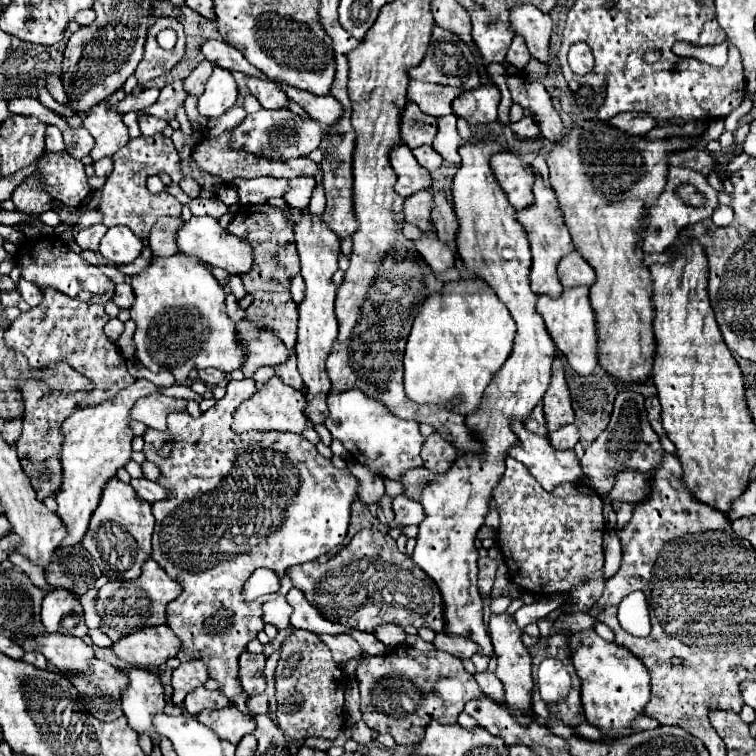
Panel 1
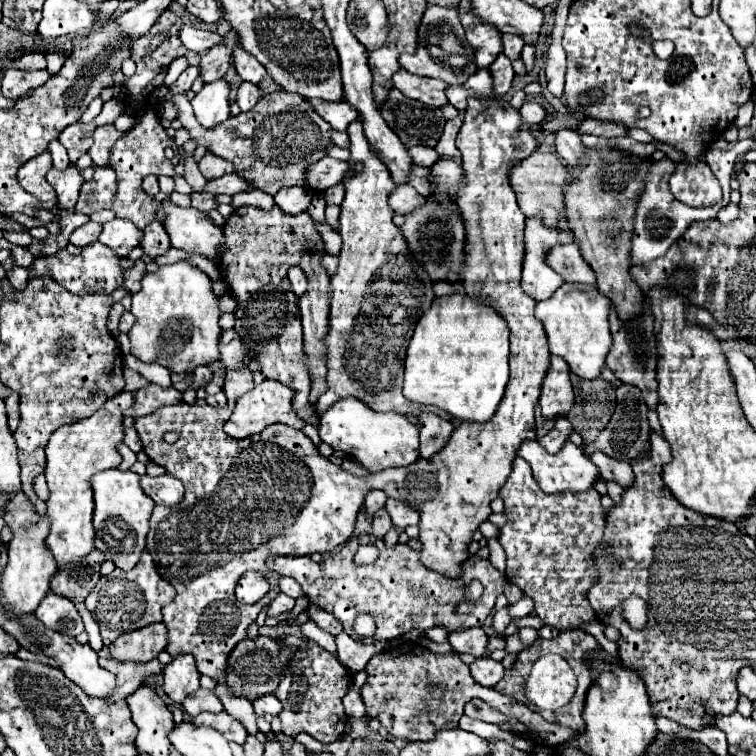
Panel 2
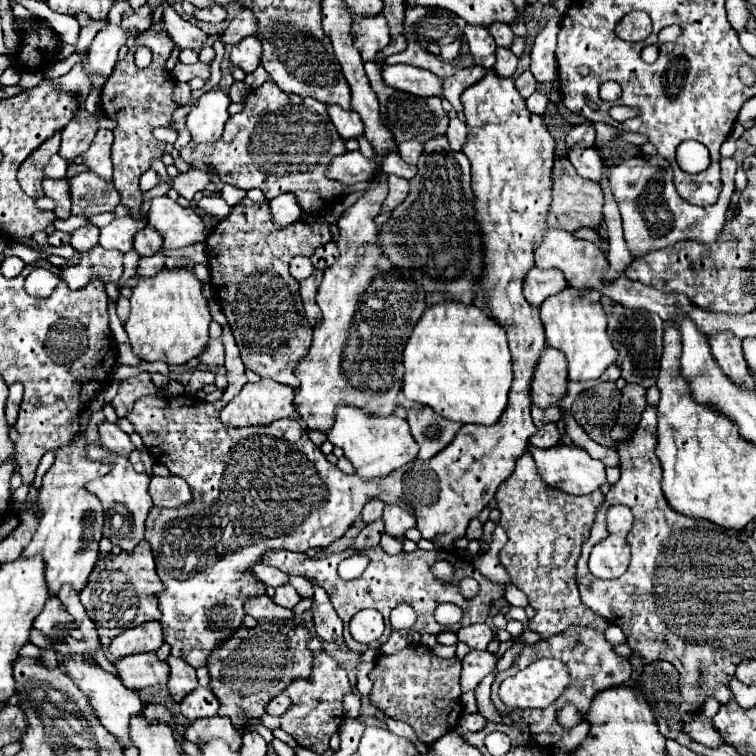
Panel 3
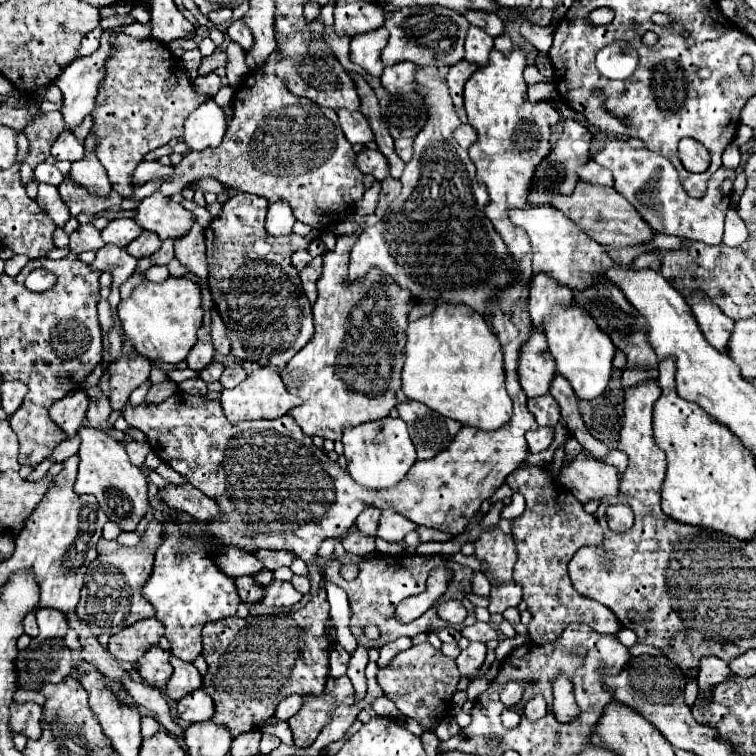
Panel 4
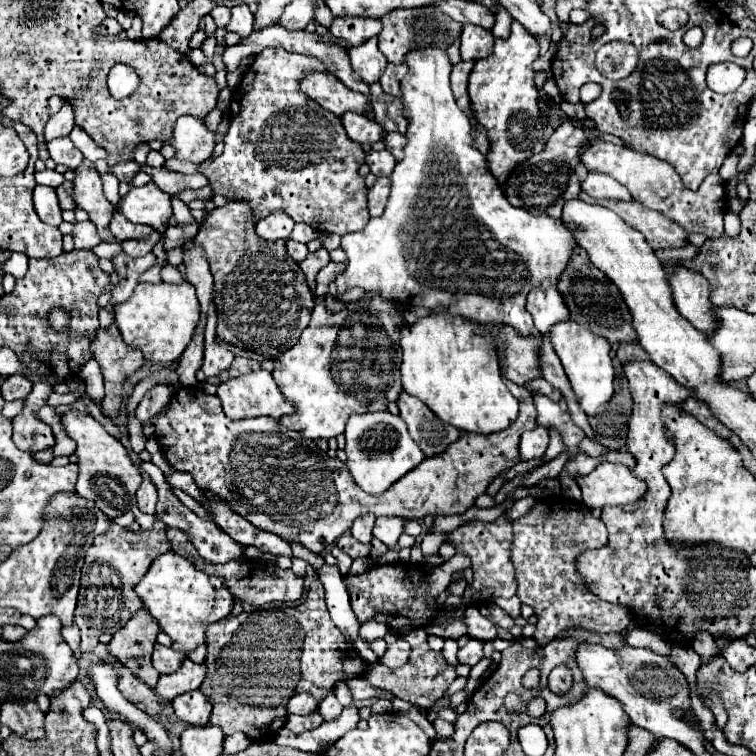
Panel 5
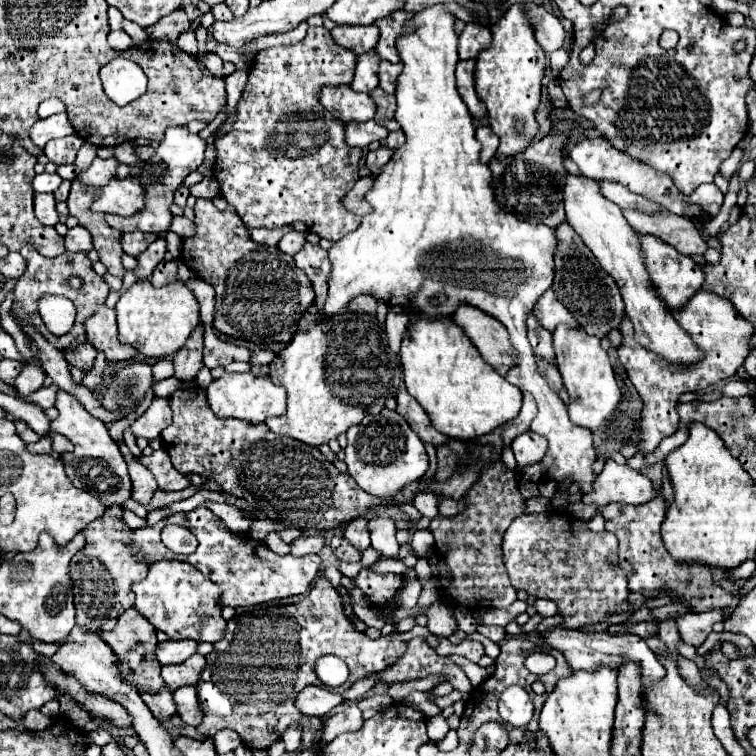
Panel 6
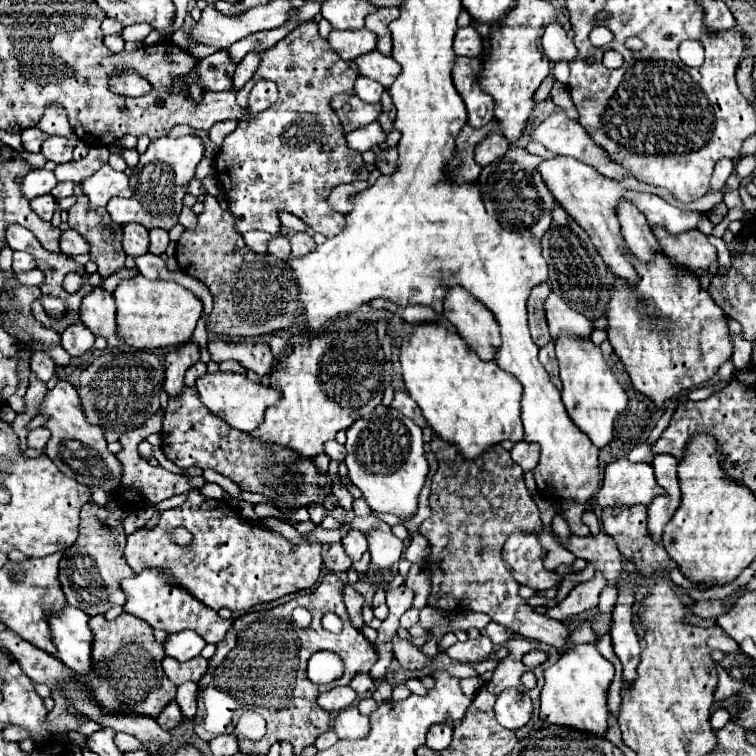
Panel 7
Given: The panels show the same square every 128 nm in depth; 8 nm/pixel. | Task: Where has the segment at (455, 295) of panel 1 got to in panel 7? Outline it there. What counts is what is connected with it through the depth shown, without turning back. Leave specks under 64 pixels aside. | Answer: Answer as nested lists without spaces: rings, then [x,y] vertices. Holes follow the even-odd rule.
[[[440,322],[414,326],[412,336],[402,342],[400,364],[406,392],[418,402],[432,430],[452,440],[464,456],[476,458],[502,440],[522,440],[520,382],[494,362],[480,360],[452,326]]]

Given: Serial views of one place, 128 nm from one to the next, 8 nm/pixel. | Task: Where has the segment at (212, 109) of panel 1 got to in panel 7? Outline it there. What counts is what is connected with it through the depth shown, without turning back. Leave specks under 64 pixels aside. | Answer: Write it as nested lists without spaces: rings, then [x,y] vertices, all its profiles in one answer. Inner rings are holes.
[[[162,136],[158,140],[152,140],[130,176],[130,188],[134,192],[132,198],[112,198],[106,206],[110,218],[120,226],[136,222],[148,230],[154,228],[170,230],[172,226],[178,224],[178,214],[182,210],[182,198],[186,194],[186,186],[194,178],[194,170],[202,158],[204,158],[204,144],[198,136],[182,136],[182,138]]]

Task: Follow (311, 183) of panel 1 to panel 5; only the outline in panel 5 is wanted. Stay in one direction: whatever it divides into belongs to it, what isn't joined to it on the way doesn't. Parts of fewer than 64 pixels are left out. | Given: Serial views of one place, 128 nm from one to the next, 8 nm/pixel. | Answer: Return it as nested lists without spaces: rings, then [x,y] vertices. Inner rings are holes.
[[[272,212],[256,224],[256,232],[264,236],[264,240],[280,240],[288,238],[294,228],[294,220],[284,212]]]

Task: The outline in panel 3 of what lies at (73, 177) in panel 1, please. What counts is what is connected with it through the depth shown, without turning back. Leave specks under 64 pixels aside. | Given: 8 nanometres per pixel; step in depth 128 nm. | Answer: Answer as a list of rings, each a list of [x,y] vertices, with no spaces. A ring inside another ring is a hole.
[[[46,178],[42,182],[42,186],[44,186],[46,196],[56,202],[54,214],[58,218],[70,218],[70,186],[68,186],[68,180],[66,178],[62,178],[62,180]]]

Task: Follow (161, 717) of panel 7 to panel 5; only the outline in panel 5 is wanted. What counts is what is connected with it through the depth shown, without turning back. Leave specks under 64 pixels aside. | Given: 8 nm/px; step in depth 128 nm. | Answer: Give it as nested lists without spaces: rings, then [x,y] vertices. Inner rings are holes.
[[[118,660],[112,662],[114,668],[118,668],[118,690],[136,706],[140,708],[142,712],[150,714],[150,716],[156,716],[160,714],[162,710],[162,704],[158,702],[154,690],[144,684],[138,676],[134,676],[124,664],[120,664]]]

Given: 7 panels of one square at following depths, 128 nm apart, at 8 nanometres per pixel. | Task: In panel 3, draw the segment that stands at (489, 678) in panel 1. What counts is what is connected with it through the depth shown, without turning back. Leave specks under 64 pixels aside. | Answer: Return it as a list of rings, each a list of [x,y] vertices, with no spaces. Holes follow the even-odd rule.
[[[470,652],[462,660],[462,692],[474,690],[484,676],[496,672],[496,656],[490,652]]]

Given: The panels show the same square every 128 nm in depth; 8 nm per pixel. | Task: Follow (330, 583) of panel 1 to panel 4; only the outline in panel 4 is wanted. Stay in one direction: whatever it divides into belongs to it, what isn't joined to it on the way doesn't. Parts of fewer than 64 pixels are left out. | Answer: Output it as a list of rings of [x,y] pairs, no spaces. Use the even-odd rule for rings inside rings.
[[[260,550],[260,552],[256,552],[256,558],[258,558],[270,572],[274,572],[274,570],[280,568],[280,566],[290,566],[292,560],[296,558],[296,554],[294,554],[294,552],[284,552],[284,550],[280,550],[280,552]],[[405,553],[399,556],[377,555],[364,560],[360,560],[360,558],[356,558],[356,556],[348,556],[348,558],[354,560],[354,562],[358,562],[358,566],[360,566],[360,574],[358,574],[356,580],[346,582],[346,580],[340,576],[342,560],[330,560],[328,564],[324,564],[324,566],[320,568],[320,572],[322,572],[322,578],[324,578],[326,582],[332,582],[332,584],[344,588],[344,592],[348,594],[348,602],[350,602],[350,610],[352,610],[350,632],[356,636],[358,646],[382,648],[384,644],[388,644],[388,642],[392,642],[392,640],[396,640],[396,638],[400,638],[400,636],[414,638],[414,636],[420,634],[420,632],[426,632],[426,634],[428,634],[428,632],[436,632],[436,630],[440,630],[440,628],[450,626],[448,622],[444,622],[444,620],[440,620],[440,618],[436,616],[436,606],[438,606],[440,602],[444,602],[444,600],[462,600],[462,604],[466,606],[468,618],[462,622],[462,628],[464,628],[464,626],[472,626],[472,624],[476,622],[474,604],[466,598],[466,594],[472,592],[472,578],[474,578],[474,570],[470,570],[468,566],[462,566],[462,564],[450,560],[448,556],[442,556],[442,554],[430,556]],[[436,566],[448,566],[448,568],[452,568],[452,570],[456,572],[456,574],[454,574],[454,580],[450,582],[448,592],[446,592],[442,598],[438,598],[438,600],[428,608],[428,612],[424,612],[418,620],[414,620],[414,622],[410,622],[410,624],[400,624],[400,622],[394,618],[396,606],[398,606],[404,598],[416,596],[416,594],[424,592],[424,590],[426,590],[428,574],[430,574],[430,570],[436,568]],[[368,622],[374,622],[374,624],[378,624],[378,628],[380,628],[380,638],[378,638],[376,642],[368,640],[368,638],[362,634],[362,626],[368,624]]]

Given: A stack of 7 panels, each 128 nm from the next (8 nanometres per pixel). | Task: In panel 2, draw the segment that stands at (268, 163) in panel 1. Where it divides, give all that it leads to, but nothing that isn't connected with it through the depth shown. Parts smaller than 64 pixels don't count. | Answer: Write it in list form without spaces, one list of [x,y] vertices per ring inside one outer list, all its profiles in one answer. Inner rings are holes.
[[[206,152],[206,156],[198,162],[198,168],[202,172],[202,176],[206,180],[212,180],[212,178],[220,178],[224,174],[232,174],[234,172],[234,164],[212,154],[212,152]],[[330,156],[320,158],[316,164],[310,164],[304,170],[304,180],[312,190],[326,190],[342,182],[342,178],[348,174],[350,164],[342,160],[334,160]]]

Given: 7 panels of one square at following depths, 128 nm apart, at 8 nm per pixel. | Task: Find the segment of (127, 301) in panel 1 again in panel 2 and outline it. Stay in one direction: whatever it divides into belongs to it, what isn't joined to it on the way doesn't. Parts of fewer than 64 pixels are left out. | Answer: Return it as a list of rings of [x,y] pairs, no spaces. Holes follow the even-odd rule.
[[[138,260],[132,270],[124,272],[124,284],[122,284],[124,290],[128,294],[136,294],[140,290],[140,280],[142,280],[144,274],[146,274],[146,264],[142,260]]]

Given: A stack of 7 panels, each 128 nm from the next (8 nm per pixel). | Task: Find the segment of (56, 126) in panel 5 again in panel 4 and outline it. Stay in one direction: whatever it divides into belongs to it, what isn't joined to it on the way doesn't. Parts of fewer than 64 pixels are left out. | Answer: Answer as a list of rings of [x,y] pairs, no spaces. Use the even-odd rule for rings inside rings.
[[[113,27],[106,30],[106,32],[102,32],[102,40],[100,40],[98,50],[94,54],[90,54],[90,56],[78,58],[72,64],[68,64],[68,68],[64,68],[64,72],[54,80],[54,84],[62,90],[62,96],[64,96],[64,110],[62,110],[62,114],[64,114],[64,122],[66,122],[68,130],[78,126],[84,120],[84,116],[94,110],[94,100],[96,100],[98,88],[100,88],[100,84],[104,82],[104,76],[106,76],[106,60],[112,54],[110,35],[112,32],[120,31],[124,27]]]

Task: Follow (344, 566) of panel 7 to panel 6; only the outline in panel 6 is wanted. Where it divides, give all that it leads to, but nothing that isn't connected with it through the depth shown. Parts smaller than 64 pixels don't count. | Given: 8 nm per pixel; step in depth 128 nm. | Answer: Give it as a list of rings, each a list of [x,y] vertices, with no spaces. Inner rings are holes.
[[[344,540],[334,554],[336,554],[338,560],[346,560],[346,562],[358,562],[360,556],[362,556],[362,552],[358,552],[348,540]]]

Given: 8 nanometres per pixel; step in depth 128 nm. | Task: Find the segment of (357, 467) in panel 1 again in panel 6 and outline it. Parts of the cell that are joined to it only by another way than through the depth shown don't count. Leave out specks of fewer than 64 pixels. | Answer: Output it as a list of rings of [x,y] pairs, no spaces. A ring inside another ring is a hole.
[[[356,518],[344,528],[344,538],[350,540],[360,552],[364,552],[370,546],[370,534],[368,534],[368,520],[370,518]]]

